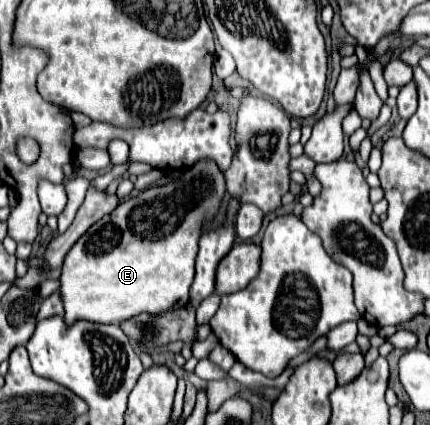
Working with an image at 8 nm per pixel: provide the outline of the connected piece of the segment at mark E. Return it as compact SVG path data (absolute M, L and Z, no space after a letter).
M199 159L193 167L185 169L177 179L167 181L165 185L155 185L149 187L145 191L141 191L135 197L129 197L125 201L121 201L115 211L111 211L109 215L105 215L101 221L93 223L91 229L75 243L75 247L71 247L71 251L67 253L67 259L61 267L61 297L63 297L63 305L65 305L65 321L71 325L77 319L87 319L87 321L95 321L95 323L121 323L127 317L139 315L139 313L159 313L159 311L167 311L173 309L175 305L183 307L187 303L189 297L189 287L193 283L193 275L195 275L195 257L197 257L197 247L199 247L199 239L203 233L203 227L207 223L211 223L221 207L221 201L225 197L227 189L225 189L225 173L219 169L219 165L213 159Z

